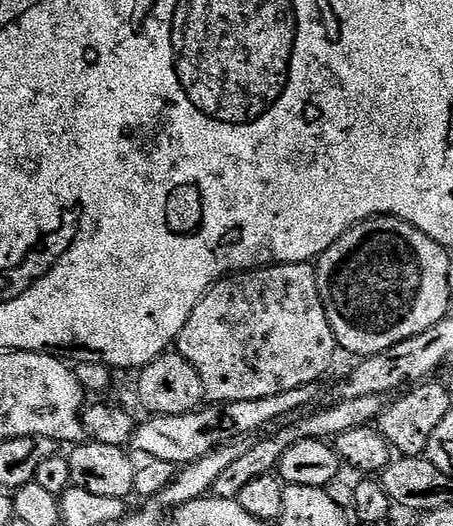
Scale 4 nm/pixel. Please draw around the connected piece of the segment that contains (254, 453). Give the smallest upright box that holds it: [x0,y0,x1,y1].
[212,394,384,500]

